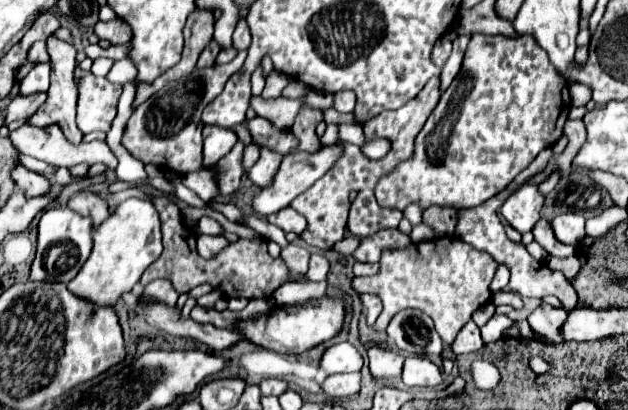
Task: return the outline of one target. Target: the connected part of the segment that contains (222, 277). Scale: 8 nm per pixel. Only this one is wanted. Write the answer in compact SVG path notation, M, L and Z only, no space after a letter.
M125 189L121 193L109 193L105 191L103 197L109 199L109 211L113 213L115 207L119 203L123 203L125 199L129 197L139 197L139 199L151 199L151 203L155 205L157 213L161 215L161 225L163 225L163 253L161 257L151 265L151 269L147 269L141 277L141 287L149 285L151 281L155 279L169 279L173 283L173 289L183 295L183 293L189 293L193 287L197 285L211 285L213 289L221 291L223 299L229 299L229 297L245 297L245 299L269 299L275 289L279 289L283 283L289 281L289 267L285 265L285 261L281 257L273 259L265 245L263 245L263 239L255 239L255 241L249 241L249 239L239 239L237 243L231 243L225 251L221 251L219 255L215 255L213 259L205 261L203 257L197 255L195 251L195 239L193 239L193 249L189 247L189 237L191 233L187 231L185 223L183 223L183 217L181 217L181 209L175 205L175 203L169 203L169 197L165 195L147 195L145 191L141 189Z

